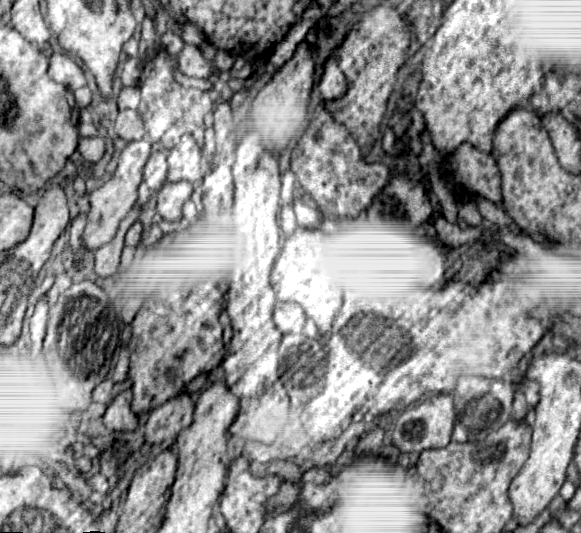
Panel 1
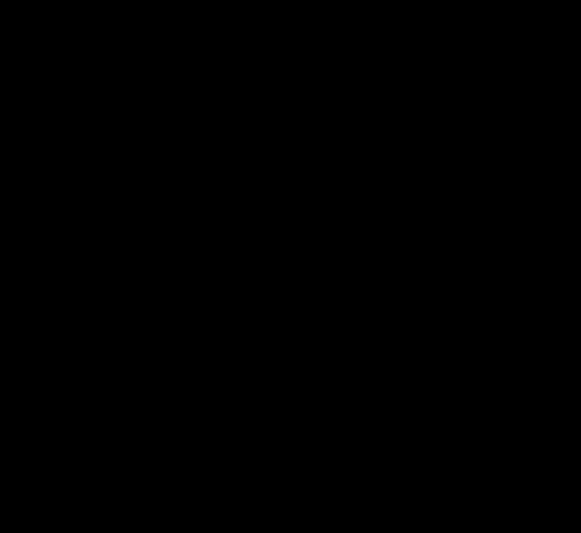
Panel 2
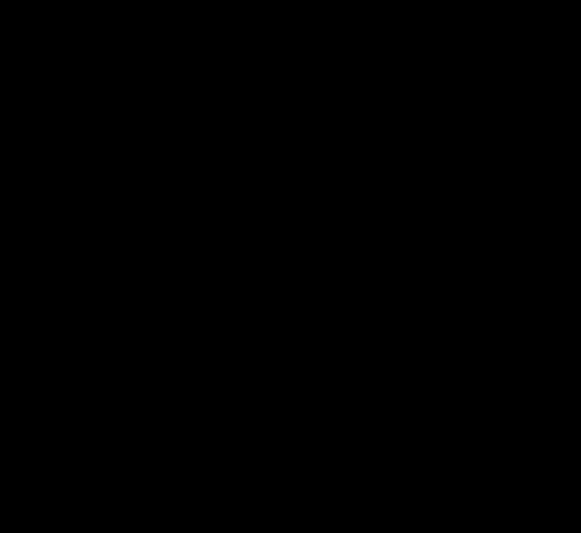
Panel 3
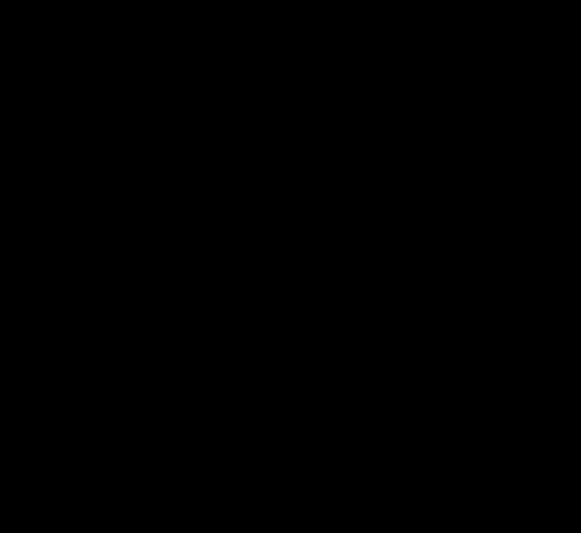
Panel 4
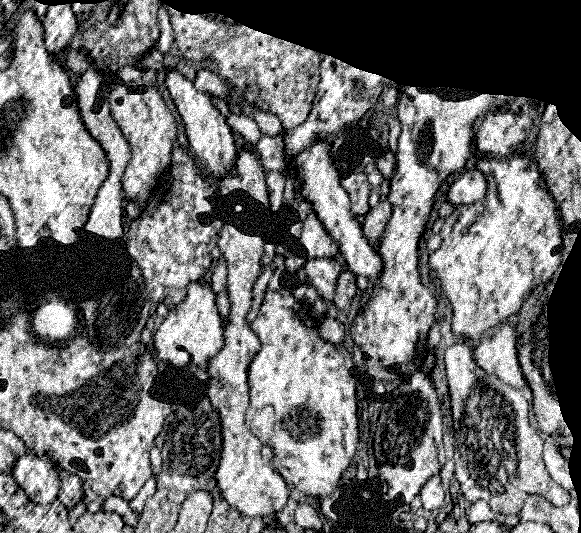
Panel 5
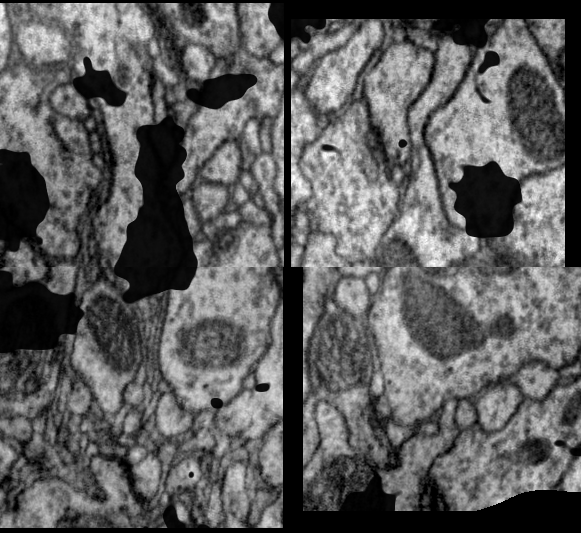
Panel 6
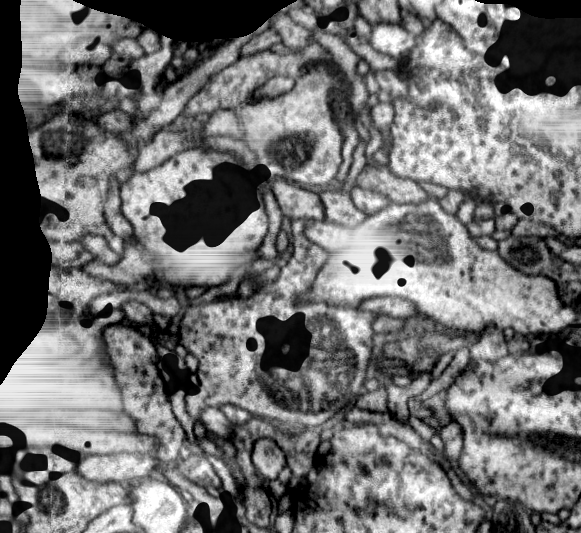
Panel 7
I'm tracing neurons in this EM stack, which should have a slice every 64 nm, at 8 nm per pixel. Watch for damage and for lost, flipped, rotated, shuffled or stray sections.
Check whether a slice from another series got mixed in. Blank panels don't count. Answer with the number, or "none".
7

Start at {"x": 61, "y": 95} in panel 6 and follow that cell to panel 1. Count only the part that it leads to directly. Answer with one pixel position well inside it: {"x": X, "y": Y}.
{"x": 63, "y": 71}

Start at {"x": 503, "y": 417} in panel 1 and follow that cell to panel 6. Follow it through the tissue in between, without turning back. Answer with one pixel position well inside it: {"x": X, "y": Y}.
{"x": 534, "y": 380}

